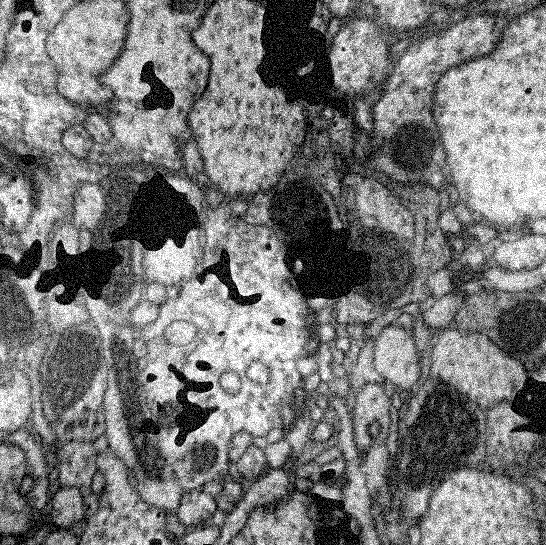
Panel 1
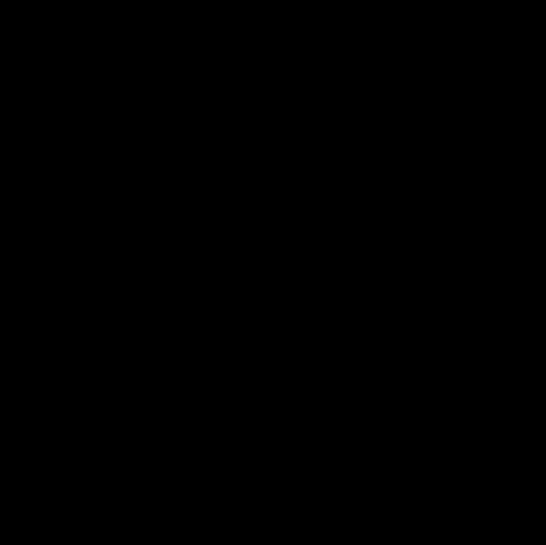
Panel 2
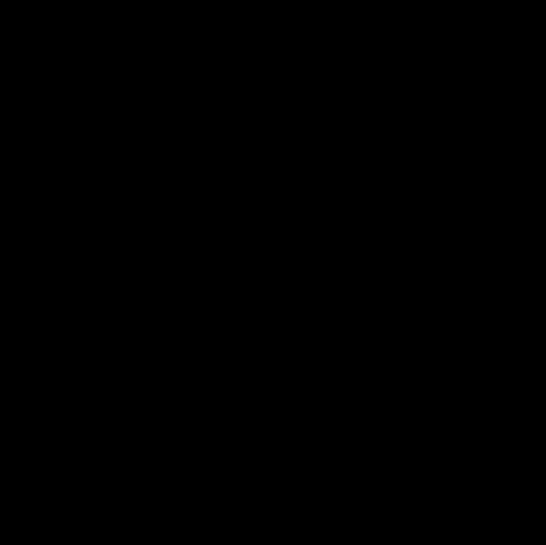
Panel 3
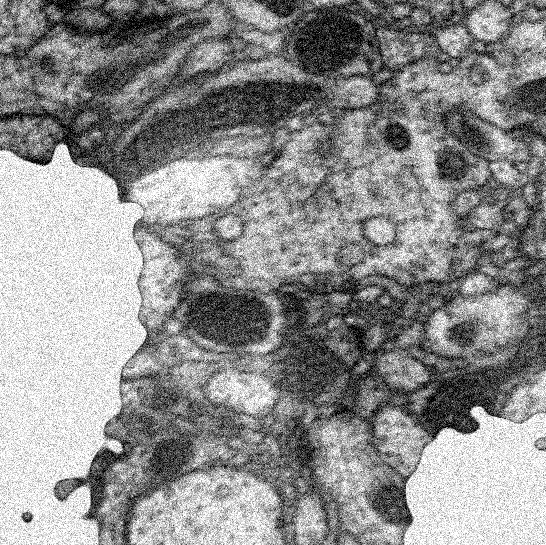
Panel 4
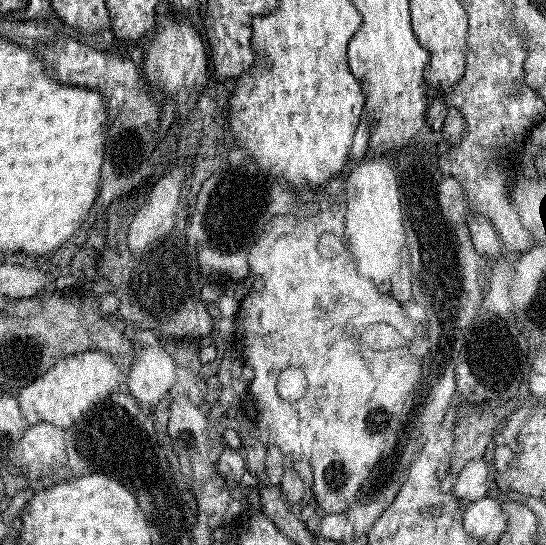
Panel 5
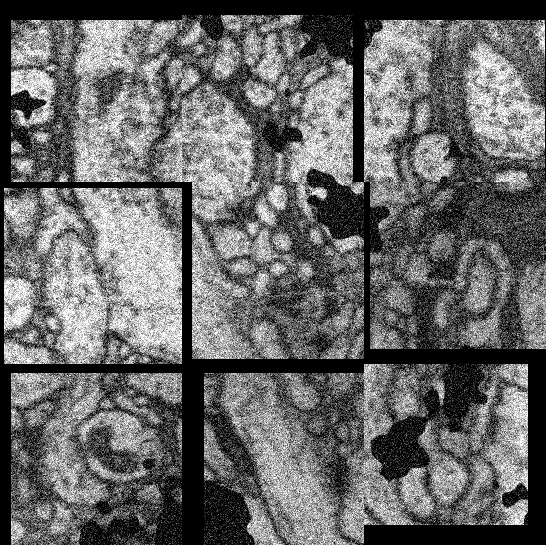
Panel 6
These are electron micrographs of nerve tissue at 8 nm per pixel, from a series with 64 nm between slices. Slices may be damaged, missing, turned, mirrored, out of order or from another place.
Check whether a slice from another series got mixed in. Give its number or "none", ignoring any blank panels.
6

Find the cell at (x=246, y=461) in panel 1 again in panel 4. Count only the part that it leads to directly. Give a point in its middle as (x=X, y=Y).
(x=492, y=215)

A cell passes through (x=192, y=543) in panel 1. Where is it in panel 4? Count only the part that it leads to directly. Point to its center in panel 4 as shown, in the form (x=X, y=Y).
(x=530, y=194)

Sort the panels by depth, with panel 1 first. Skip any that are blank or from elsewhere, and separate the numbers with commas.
1, 5, 4

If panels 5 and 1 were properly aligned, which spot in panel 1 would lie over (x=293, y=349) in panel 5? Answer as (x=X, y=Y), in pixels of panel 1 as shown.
(x=257, y=341)

